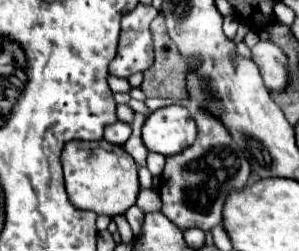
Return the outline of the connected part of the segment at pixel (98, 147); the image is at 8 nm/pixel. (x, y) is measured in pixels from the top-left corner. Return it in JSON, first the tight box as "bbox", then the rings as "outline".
{"bbox":[62,139,140,215],"outline":[[[74,139],[66,143],[62,149],[62,167],[66,179],[66,191],[70,201],[78,209],[90,209],[94,213],[104,215],[120,215],[126,213],[128,207],[136,203],[136,195],[140,191],[138,185],[138,167],[134,159],[124,151],[124,147],[102,141],[80,141]]]}

